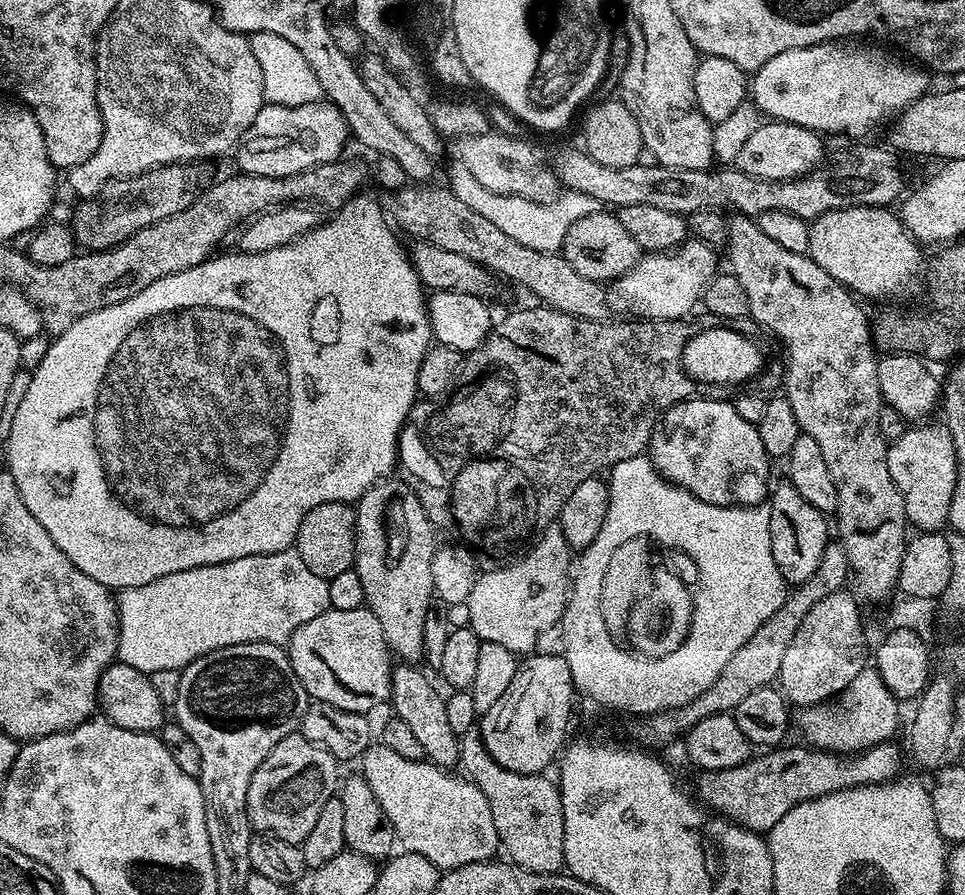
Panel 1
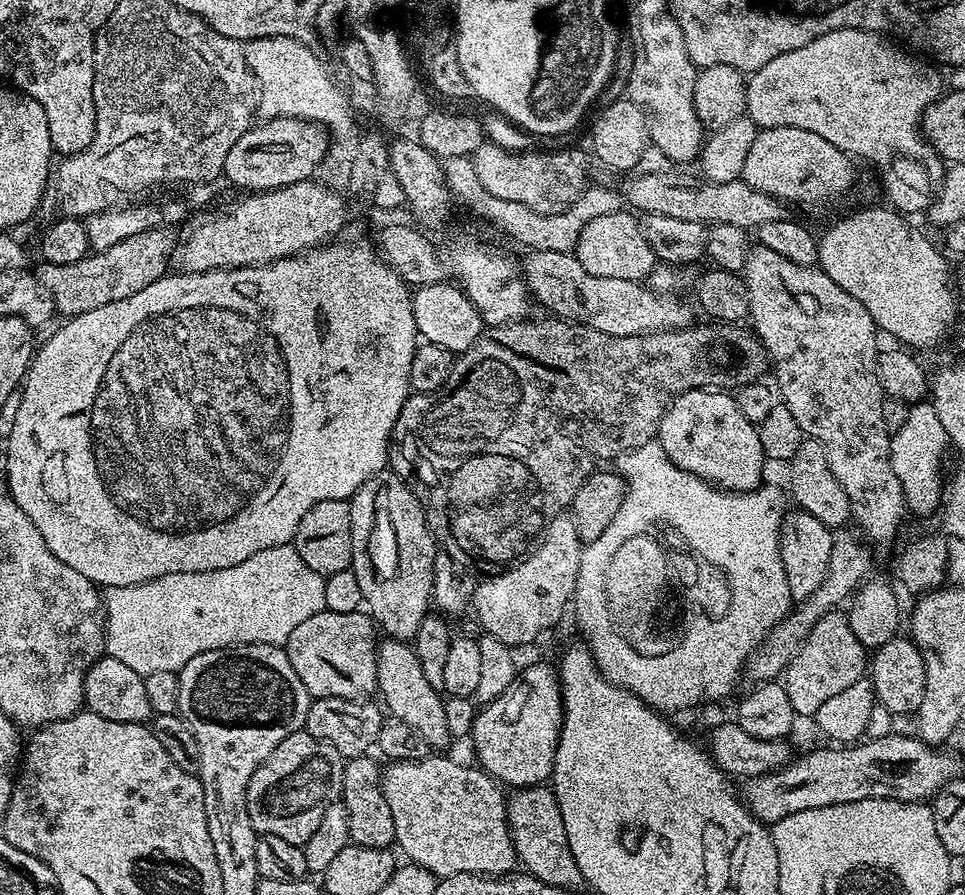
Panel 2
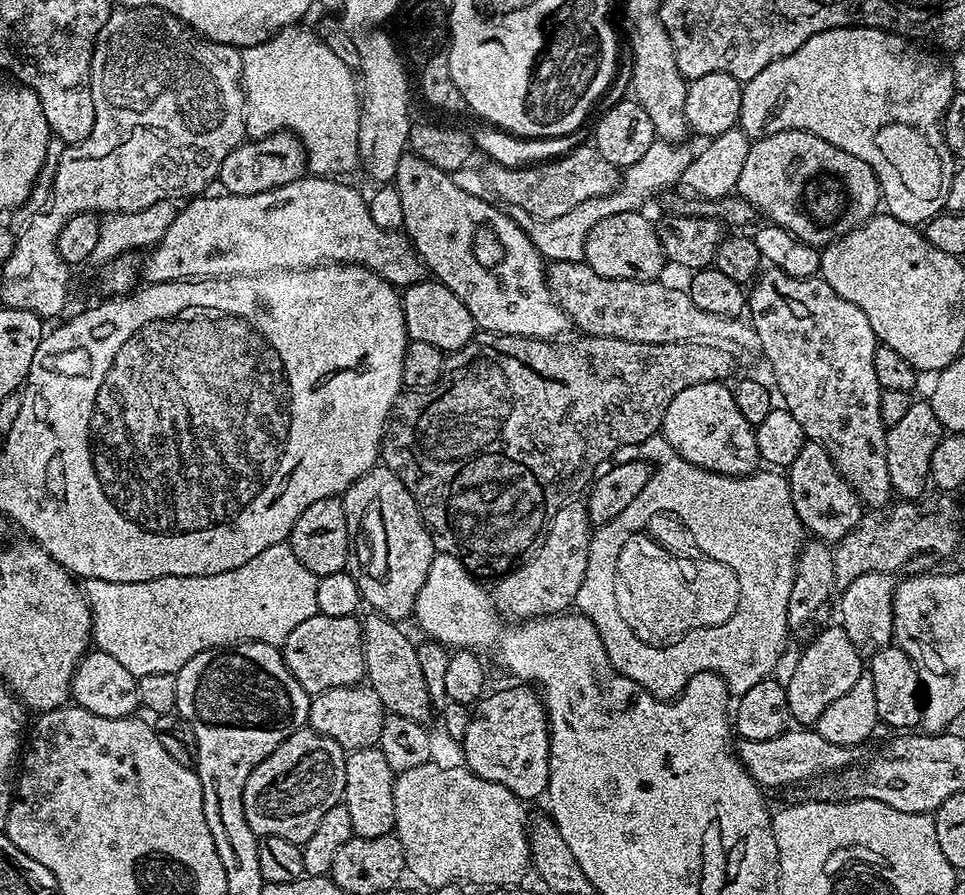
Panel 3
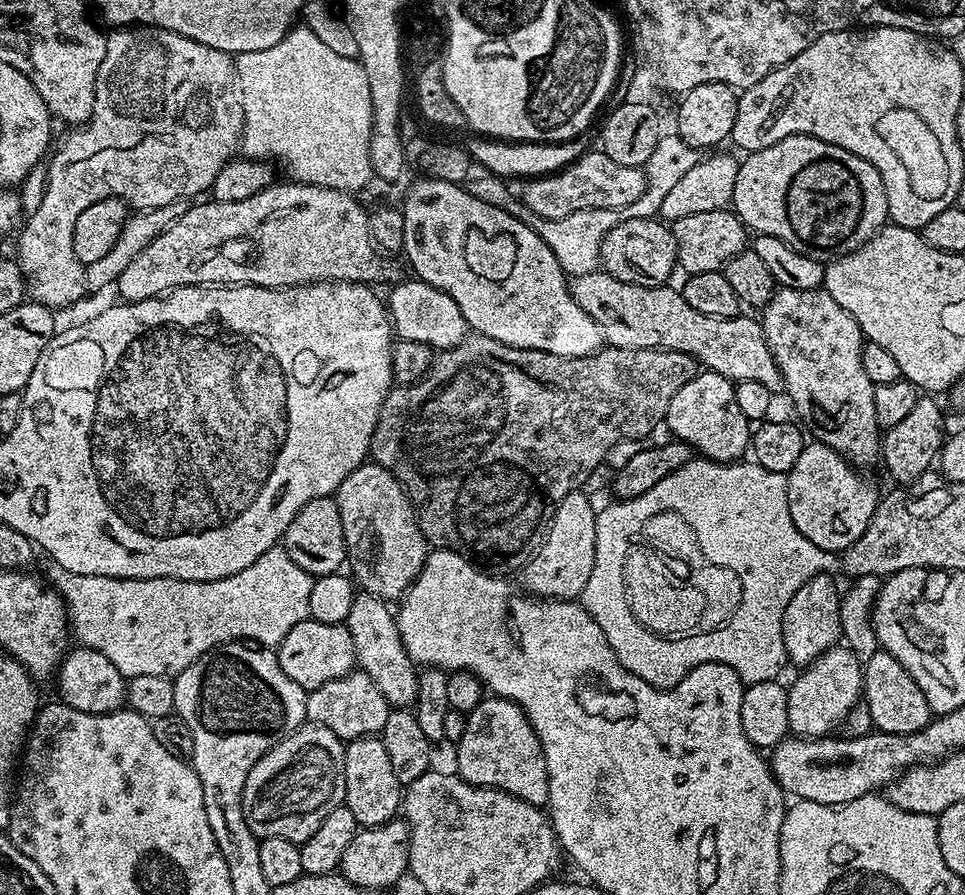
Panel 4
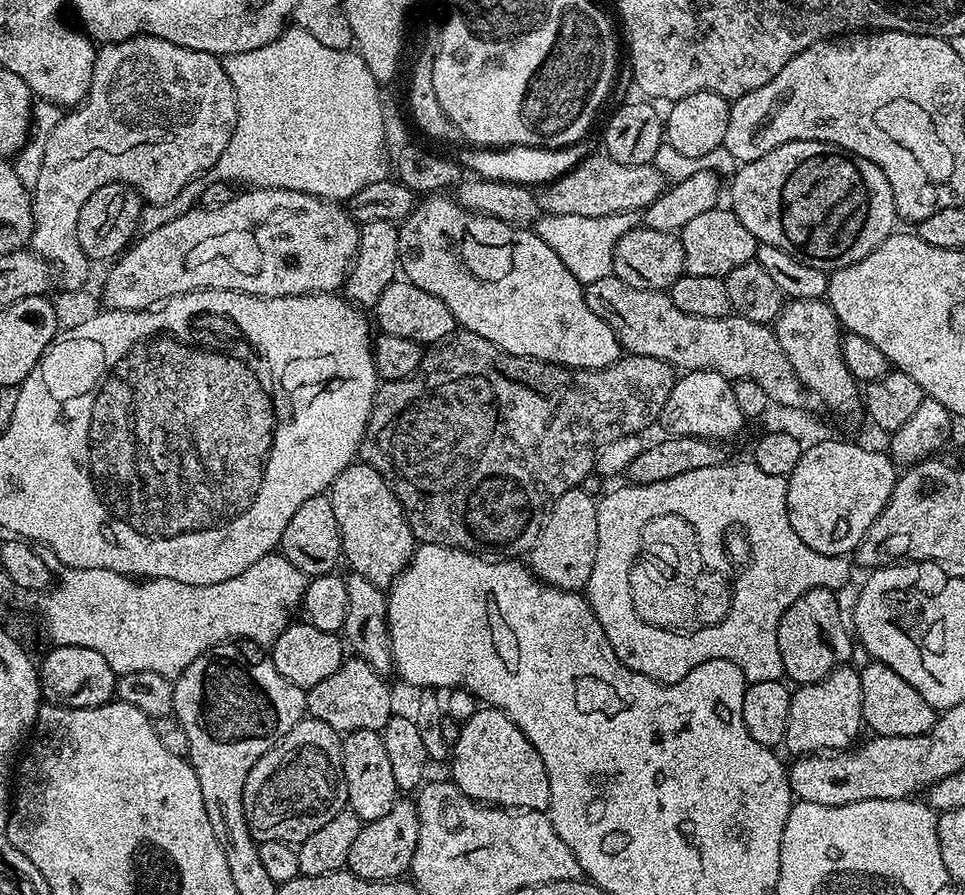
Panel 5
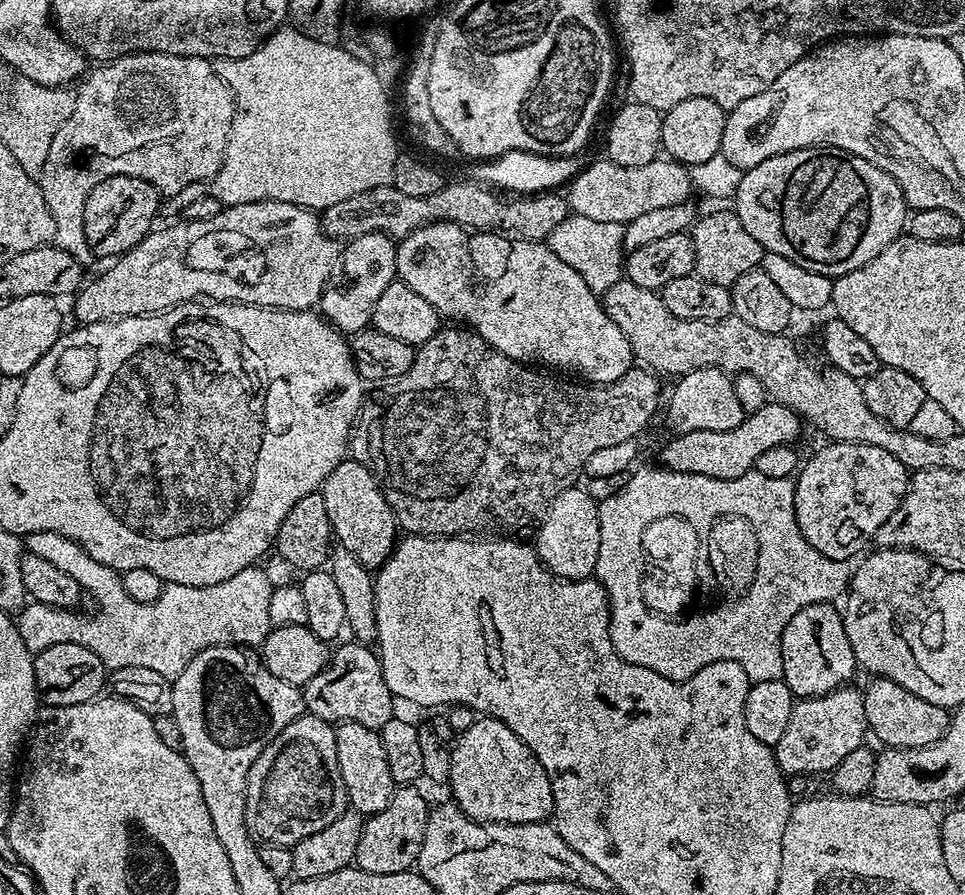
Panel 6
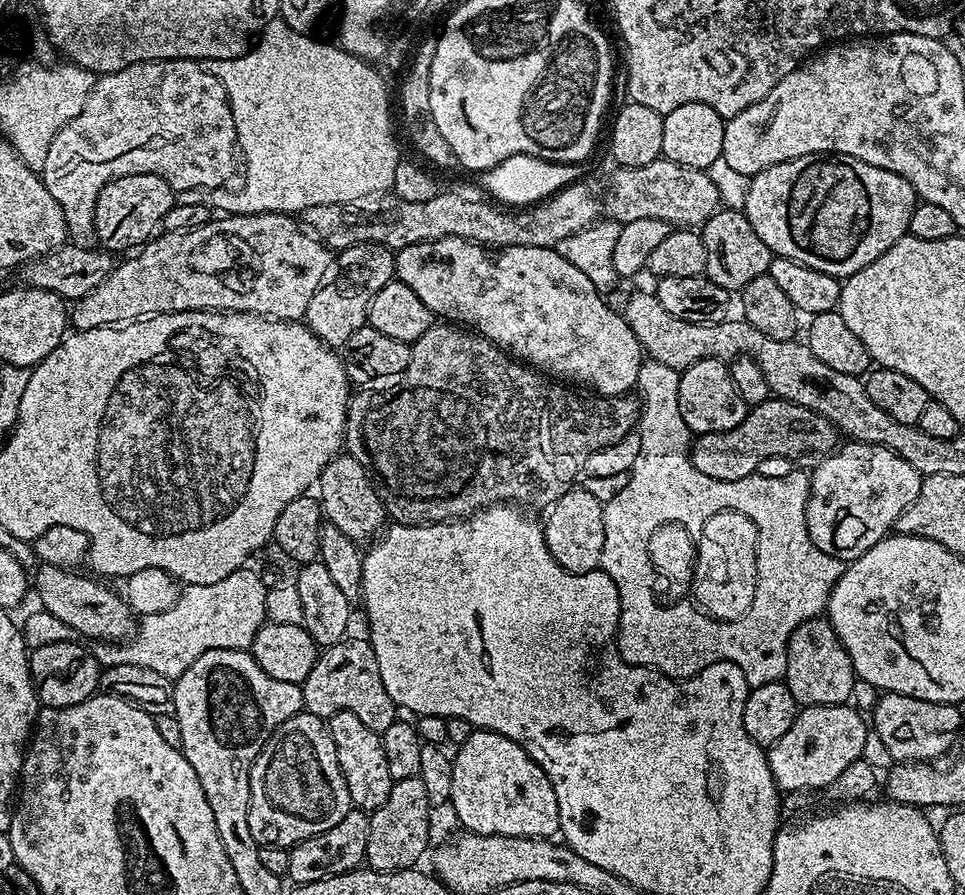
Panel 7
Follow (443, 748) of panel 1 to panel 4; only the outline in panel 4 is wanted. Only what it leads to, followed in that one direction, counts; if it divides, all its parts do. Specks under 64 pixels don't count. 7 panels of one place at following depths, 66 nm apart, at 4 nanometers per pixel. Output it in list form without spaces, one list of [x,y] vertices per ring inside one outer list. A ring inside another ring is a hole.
[[[363,590],[357,591],[346,623],[350,630],[350,638],[354,638],[359,671],[366,673],[370,682],[374,682],[378,690],[382,690],[382,698],[386,698],[386,702],[393,709],[408,708],[416,703],[420,672],[400,637],[396,625],[396,612],[388,608],[391,608],[389,601],[380,600],[374,594]]]

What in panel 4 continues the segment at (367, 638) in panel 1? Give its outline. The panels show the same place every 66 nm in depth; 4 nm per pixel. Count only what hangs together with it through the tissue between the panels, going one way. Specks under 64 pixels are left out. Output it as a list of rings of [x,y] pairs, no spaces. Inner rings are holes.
[[[311,618],[298,622],[298,626],[282,638],[278,655],[282,670],[286,670],[287,676],[294,678],[294,682],[305,690],[322,686],[334,678],[342,678],[357,667],[354,638],[350,638],[347,623],[327,624]]]

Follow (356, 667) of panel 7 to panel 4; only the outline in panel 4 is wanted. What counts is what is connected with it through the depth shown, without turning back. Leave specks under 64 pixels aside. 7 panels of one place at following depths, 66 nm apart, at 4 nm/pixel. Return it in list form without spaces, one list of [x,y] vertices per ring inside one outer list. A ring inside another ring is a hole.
[[[353,670],[342,678],[334,678],[311,689],[307,698],[307,719],[318,726],[326,726],[326,730],[334,730],[336,737],[345,742],[379,734],[386,726],[390,711],[386,698],[382,698],[382,690],[378,690],[378,686],[370,682],[366,673],[359,670]]]

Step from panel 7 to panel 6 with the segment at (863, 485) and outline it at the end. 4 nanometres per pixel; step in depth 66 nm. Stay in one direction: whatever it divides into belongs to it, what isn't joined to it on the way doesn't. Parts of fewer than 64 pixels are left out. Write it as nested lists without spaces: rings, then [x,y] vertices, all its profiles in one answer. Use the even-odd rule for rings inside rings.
[[[839,442],[825,445],[801,463],[794,477],[794,514],[802,538],[814,550],[826,554],[826,558],[851,561],[875,541],[880,527],[898,510],[908,492],[910,470],[882,446]]]

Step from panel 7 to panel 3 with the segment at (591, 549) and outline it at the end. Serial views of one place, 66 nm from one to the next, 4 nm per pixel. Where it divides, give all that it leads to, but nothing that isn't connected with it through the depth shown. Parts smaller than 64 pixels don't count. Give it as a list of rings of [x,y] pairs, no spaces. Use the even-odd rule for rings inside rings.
[[[573,498],[563,504],[558,514],[554,514],[554,518],[549,522],[532,555],[495,581],[495,607],[512,622],[567,613],[575,605],[582,578],[586,578],[586,558],[593,531],[593,525],[588,522],[588,509],[579,499]]]

